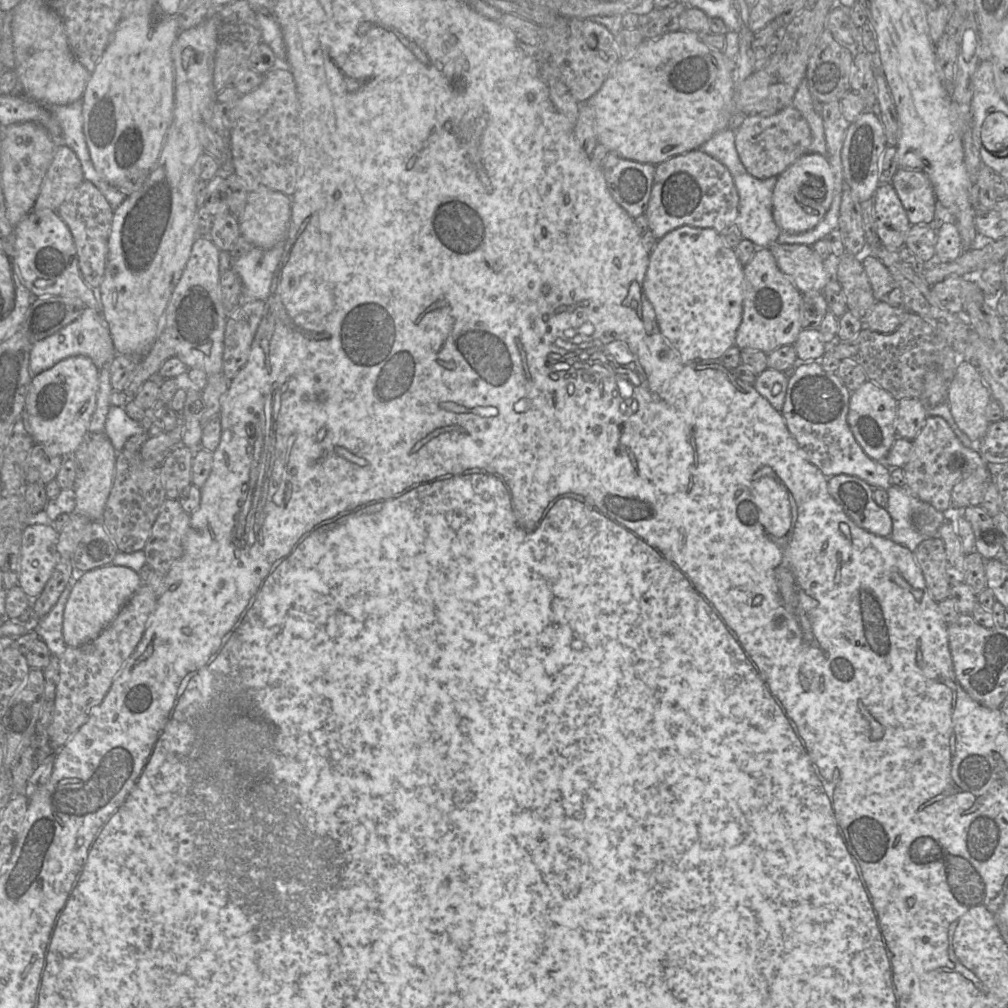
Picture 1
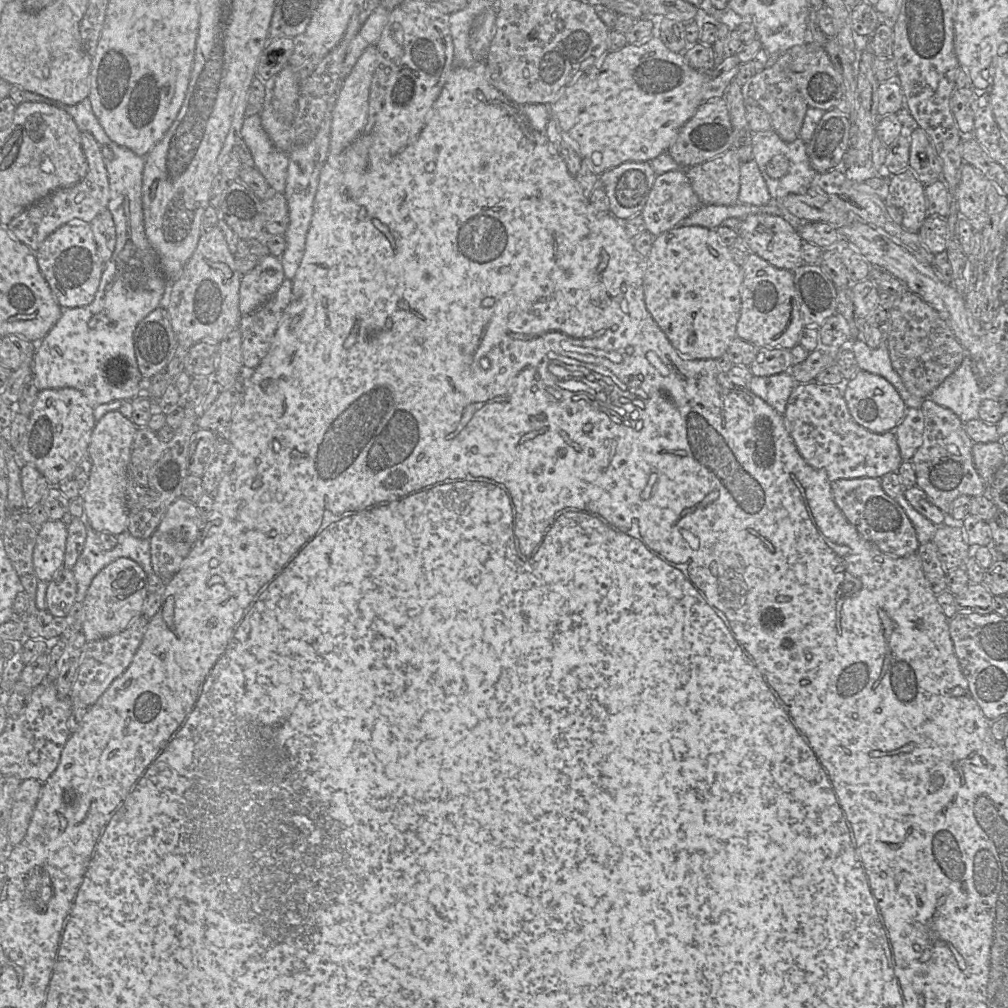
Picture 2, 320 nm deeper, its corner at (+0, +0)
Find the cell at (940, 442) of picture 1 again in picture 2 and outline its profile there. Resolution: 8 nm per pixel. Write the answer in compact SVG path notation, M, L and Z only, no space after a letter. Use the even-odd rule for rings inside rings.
M929 398L922 401L920 410L923 414L922 442L910 460L916 475L916 486L922 489L944 514L949 514L952 503L958 496L975 497L987 494L987 483L974 466L973 441L957 415Z

